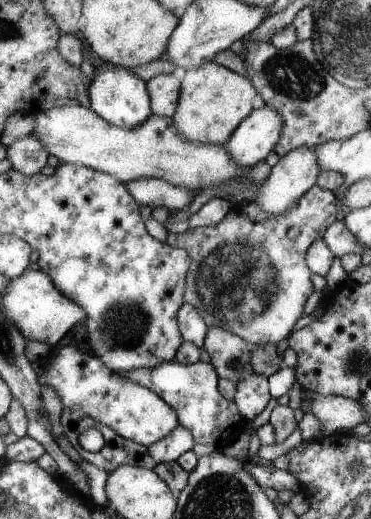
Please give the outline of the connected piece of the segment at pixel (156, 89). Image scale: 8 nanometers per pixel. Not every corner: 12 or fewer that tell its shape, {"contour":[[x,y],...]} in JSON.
{"contour":[[161,74],[147,81],[154,115],[172,118],[181,82]]}

